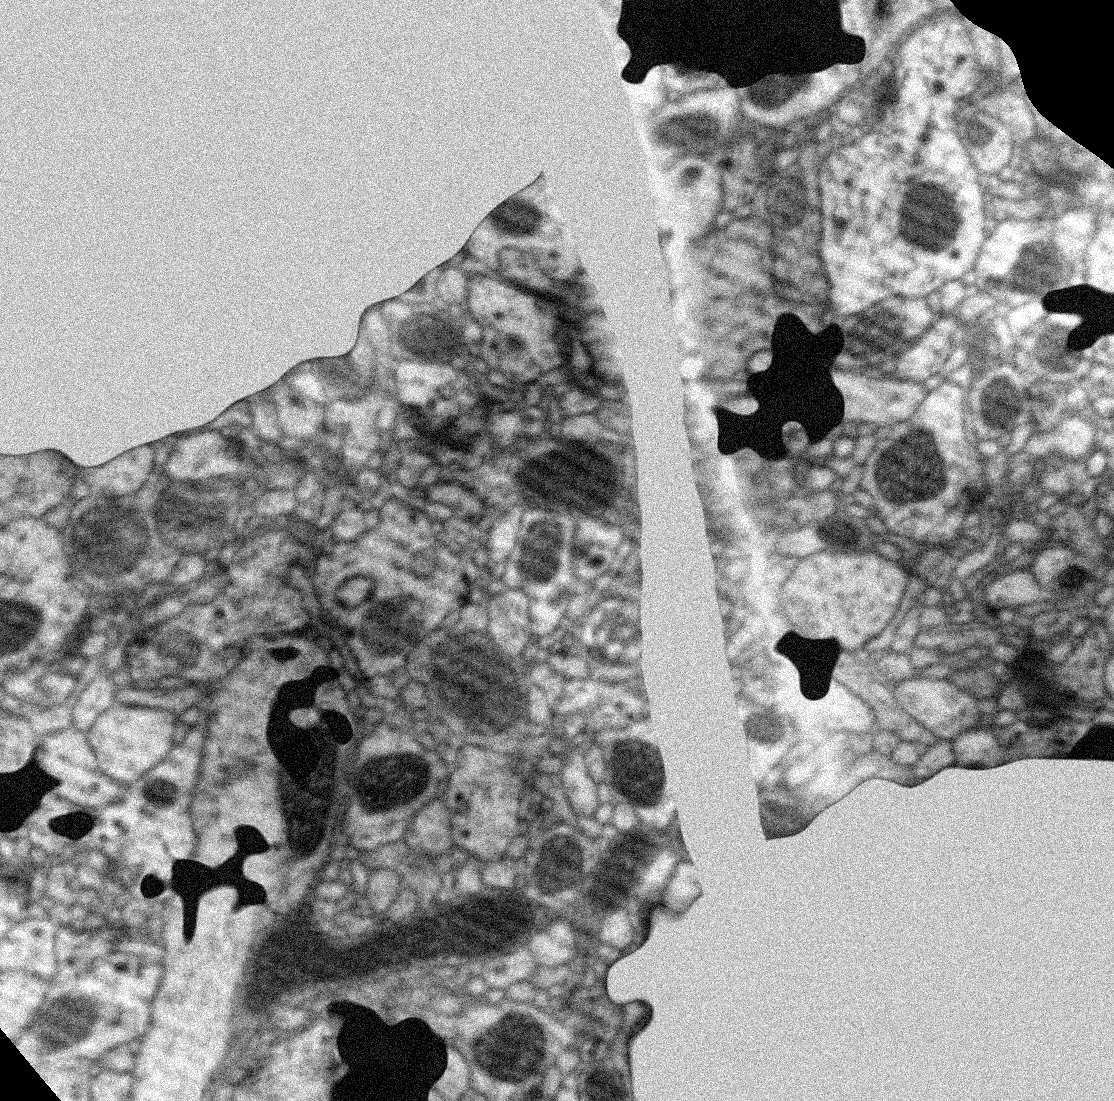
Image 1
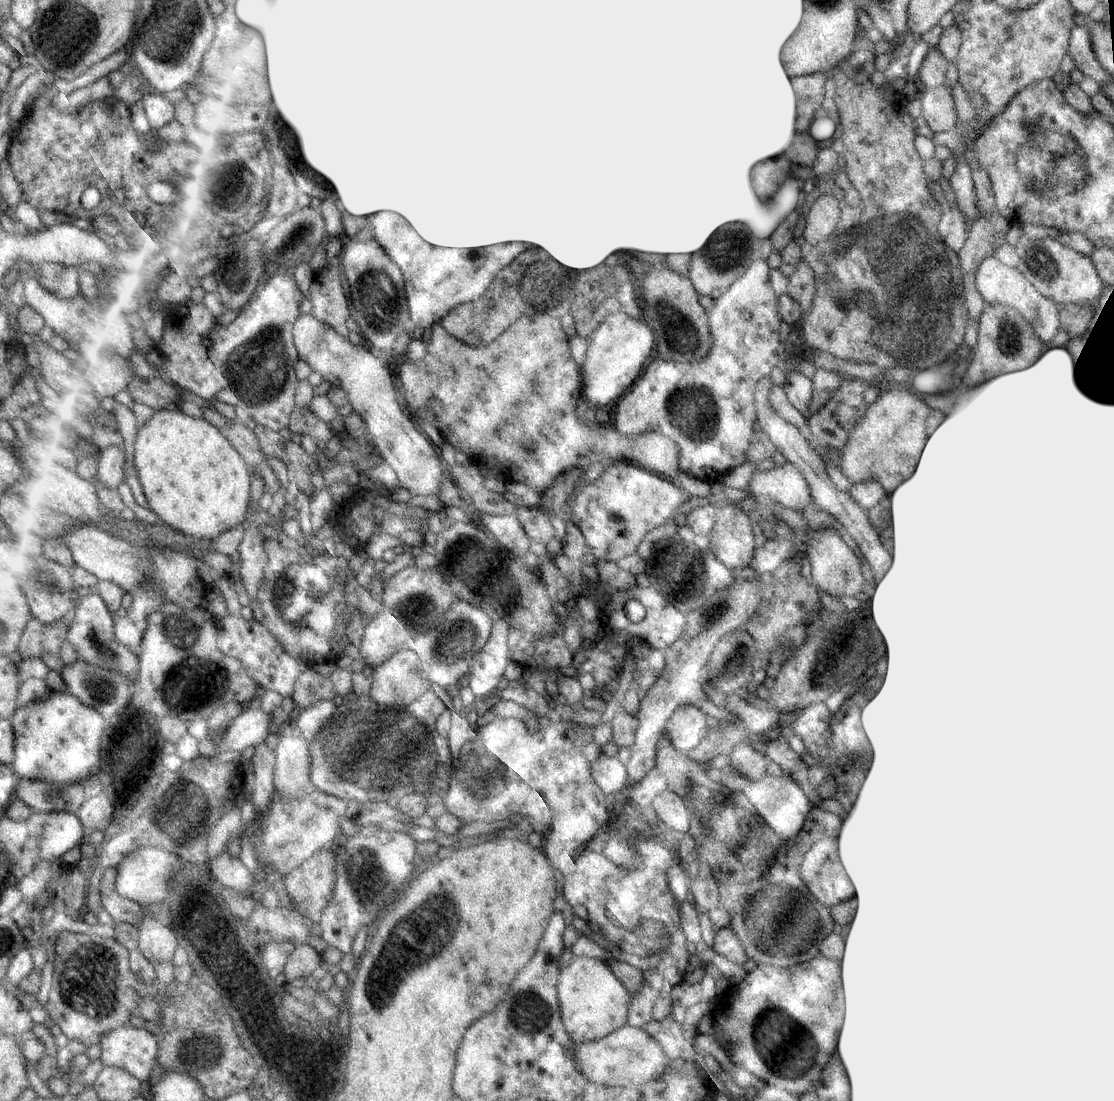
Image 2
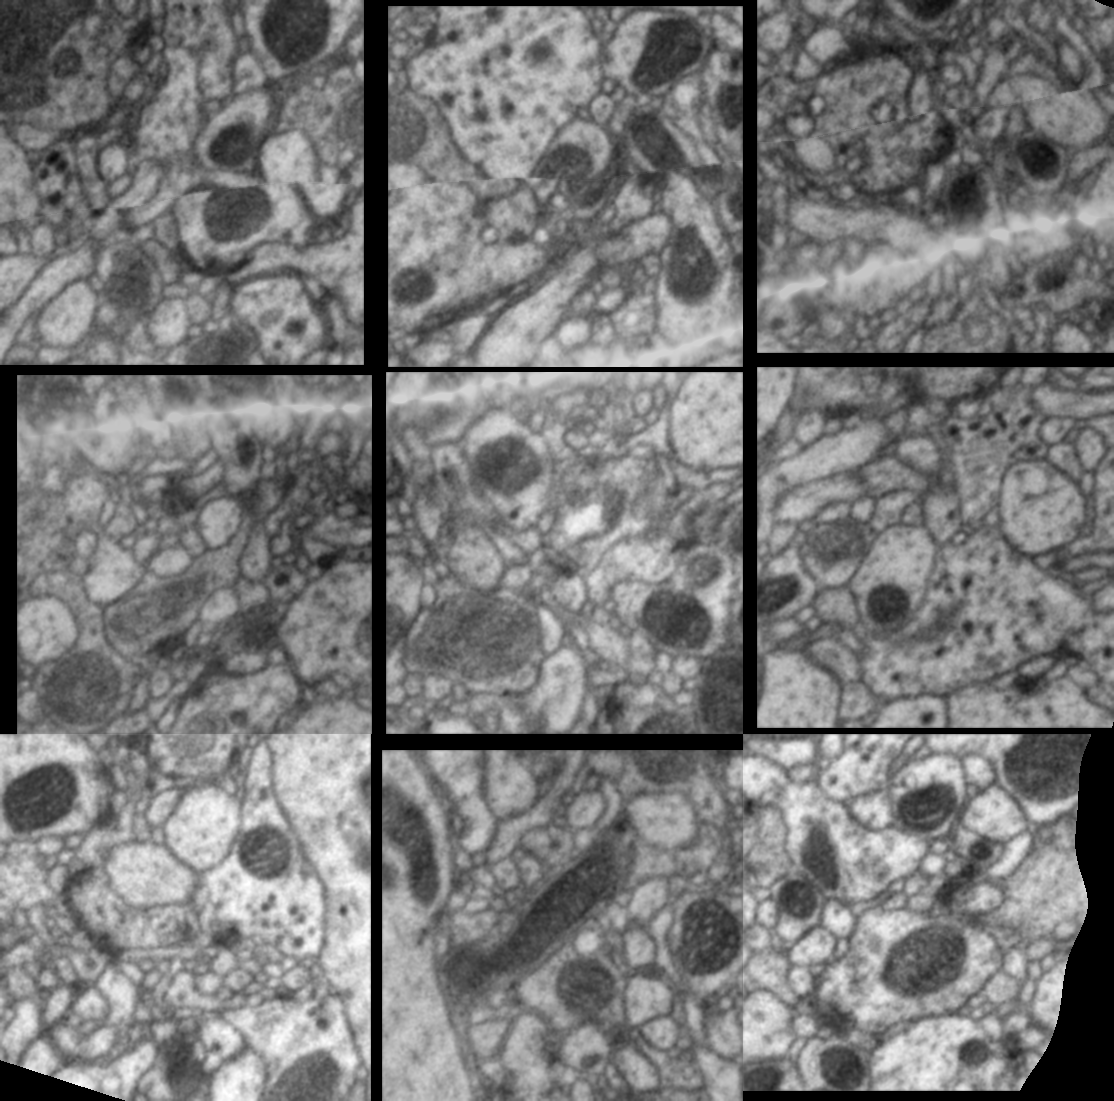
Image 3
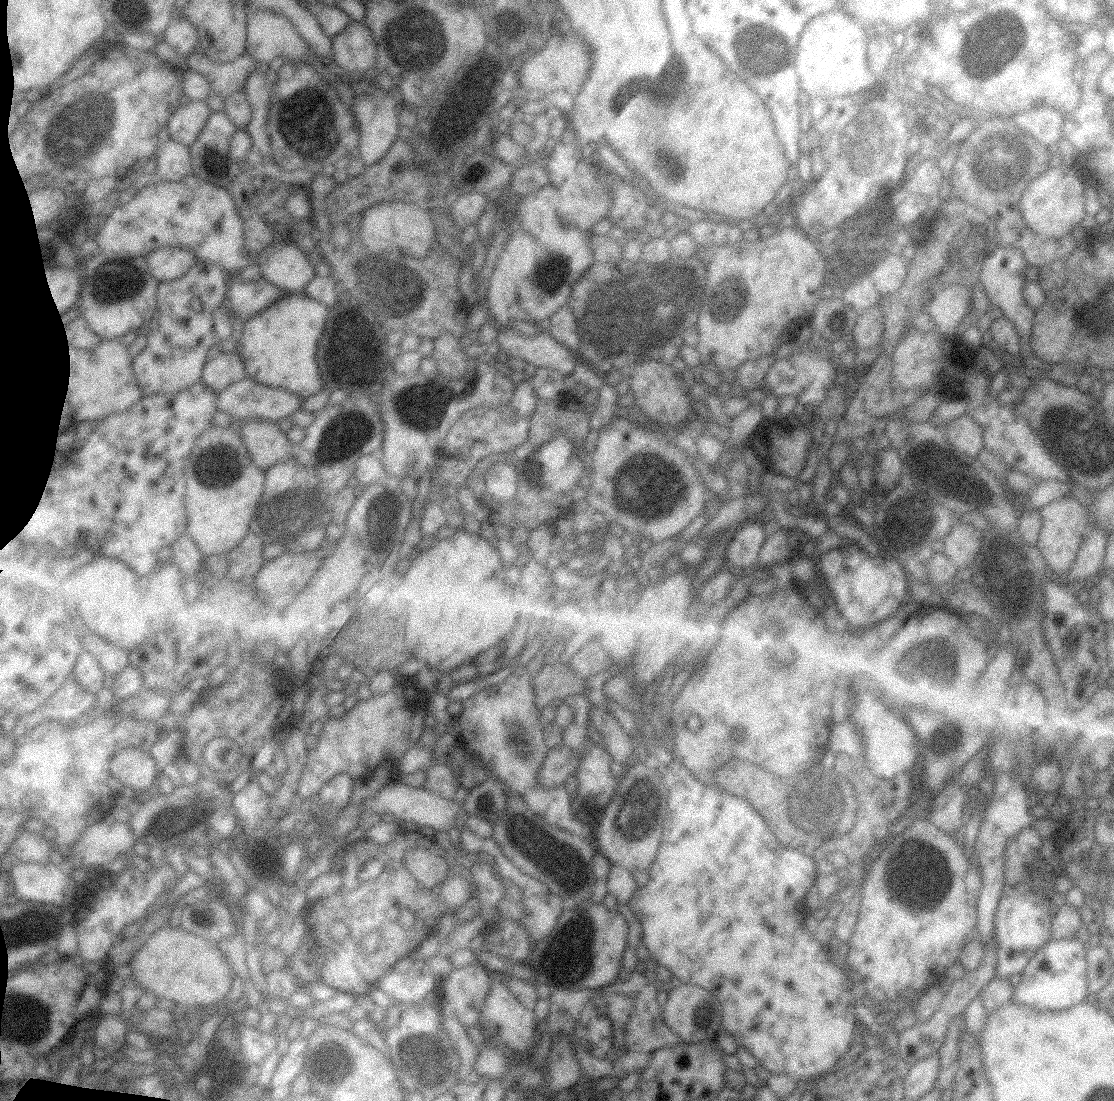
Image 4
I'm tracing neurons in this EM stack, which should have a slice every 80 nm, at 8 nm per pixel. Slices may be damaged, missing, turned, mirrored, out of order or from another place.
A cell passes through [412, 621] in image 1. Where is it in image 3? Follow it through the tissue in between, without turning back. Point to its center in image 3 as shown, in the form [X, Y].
[355, 619]

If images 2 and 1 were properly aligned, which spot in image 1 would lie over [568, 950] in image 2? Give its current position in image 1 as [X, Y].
[186, 721]

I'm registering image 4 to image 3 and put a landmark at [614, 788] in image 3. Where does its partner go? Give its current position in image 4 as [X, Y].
[439, 242]

